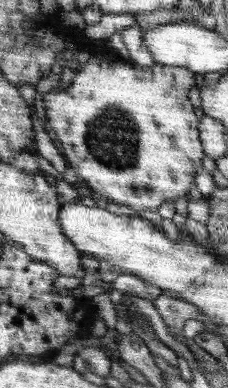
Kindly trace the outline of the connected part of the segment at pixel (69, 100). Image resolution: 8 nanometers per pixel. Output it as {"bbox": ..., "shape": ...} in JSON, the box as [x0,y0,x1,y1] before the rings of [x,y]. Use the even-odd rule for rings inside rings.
{"bbox":[44,54,204,211],"shape":[[[101,54],[90,57],[86,65],[81,65],[80,70],[76,73],[73,82],[64,90],[48,92],[44,95],[45,115],[48,116],[49,123],[54,128],[62,147],[64,148],[67,161],[75,170],[75,173],[92,187],[94,192],[98,192],[102,197],[106,197],[113,203],[128,205],[135,210],[157,211],[163,201],[175,202],[178,197],[184,197],[190,193],[192,183],[194,183],[194,163],[196,171],[202,167],[204,159],[203,145],[200,145],[198,133],[198,117],[194,115],[194,109],[190,105],[190,89],[194,87],[194,72],[184,66],[171,66],[154,64],[150,67],[138,66],[131,62],[119,61],[110,55]]]}

